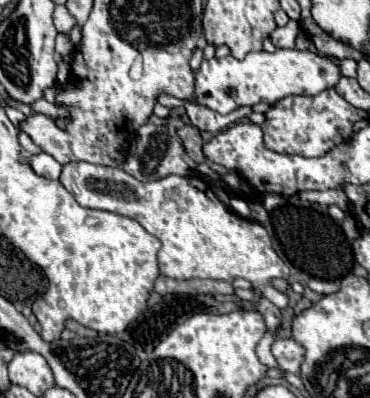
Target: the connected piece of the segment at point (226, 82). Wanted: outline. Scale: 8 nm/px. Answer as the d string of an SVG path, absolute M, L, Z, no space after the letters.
M275 49L273 53L249 53L245 59L235 59L233 55L203 59L199 71L193 73L193 77L195 97L191 101L227 115L243 105L253 107L257 103L275 103L289 95L317 95L325 89L331 89L339 81L341 71L335 61L319 53Z

